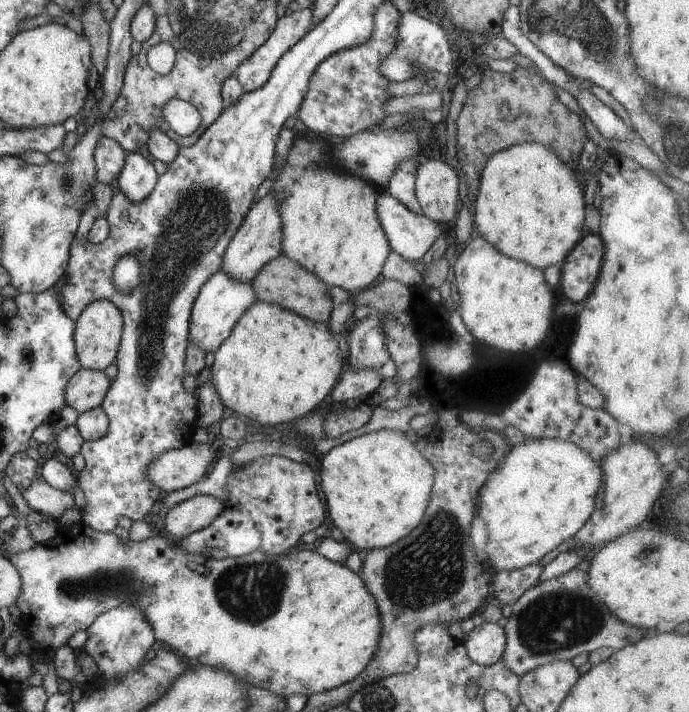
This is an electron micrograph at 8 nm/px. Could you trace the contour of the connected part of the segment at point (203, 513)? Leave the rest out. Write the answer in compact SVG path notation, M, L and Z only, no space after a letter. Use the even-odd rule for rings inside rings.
M195 495L185 499L165 513L165 536L186 537L206 527L222 508L222 501L213 495Z

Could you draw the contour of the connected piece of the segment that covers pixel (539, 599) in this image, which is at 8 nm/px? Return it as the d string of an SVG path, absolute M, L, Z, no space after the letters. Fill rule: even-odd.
M573 567L571 570L529 587L522 592L511 604L510 612L506 613L507 622L503 626L506 634L506 643L501 660L508 671L520 677L524 672L542 664L556 660L571 660L581 652L590 653L598 648L613 648L613 651L634 643L644 636L644 632L637 627L621 622L615 618L604 602L588 587L587 573Z

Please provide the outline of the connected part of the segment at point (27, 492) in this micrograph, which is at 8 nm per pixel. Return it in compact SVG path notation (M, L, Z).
M41 476L33 479L27 488L20 490L20 493L33 512L47 515L55 521L64 510L75 507L70 492L49 486Z

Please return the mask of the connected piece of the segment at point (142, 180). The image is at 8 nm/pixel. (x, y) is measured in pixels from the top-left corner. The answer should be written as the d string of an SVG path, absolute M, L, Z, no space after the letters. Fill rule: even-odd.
M127 153L122 171L118 174L118 190L129 199L130 203L137 204L139 201L147 198L147 195L153 190L158 179L152 162L146 160L140 153Z

